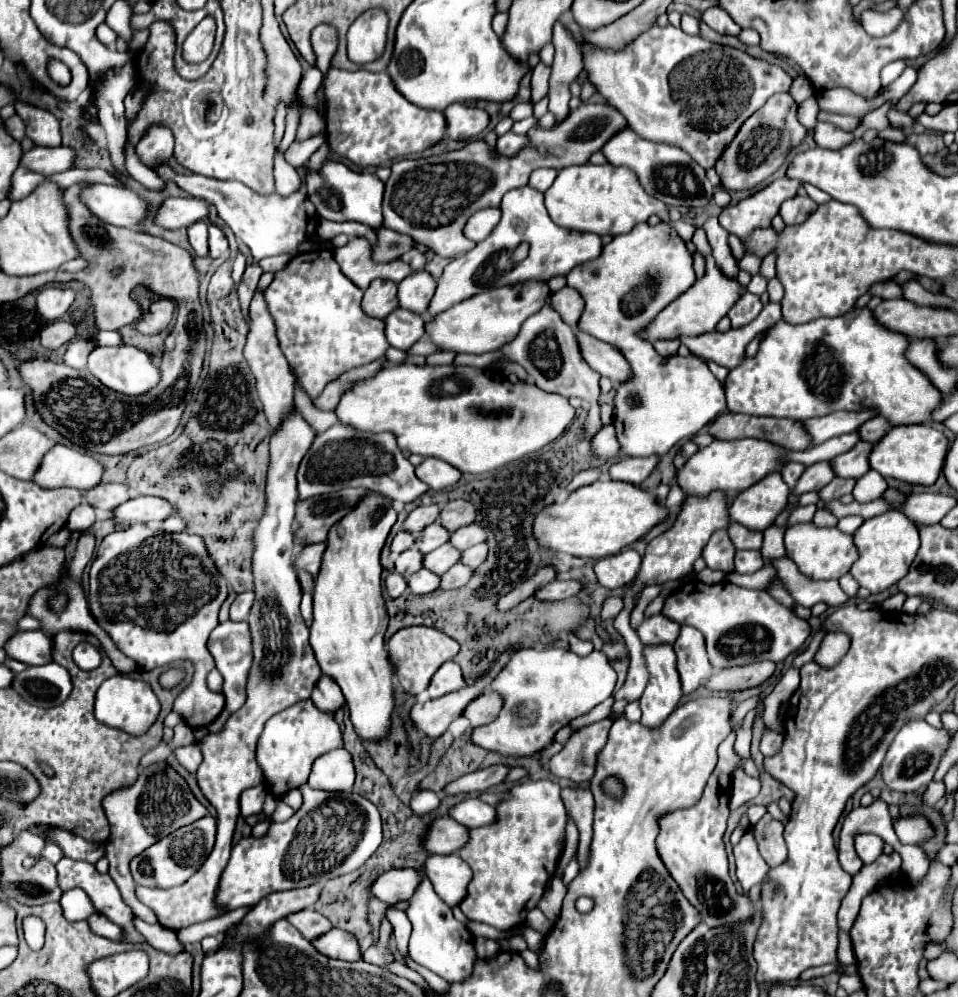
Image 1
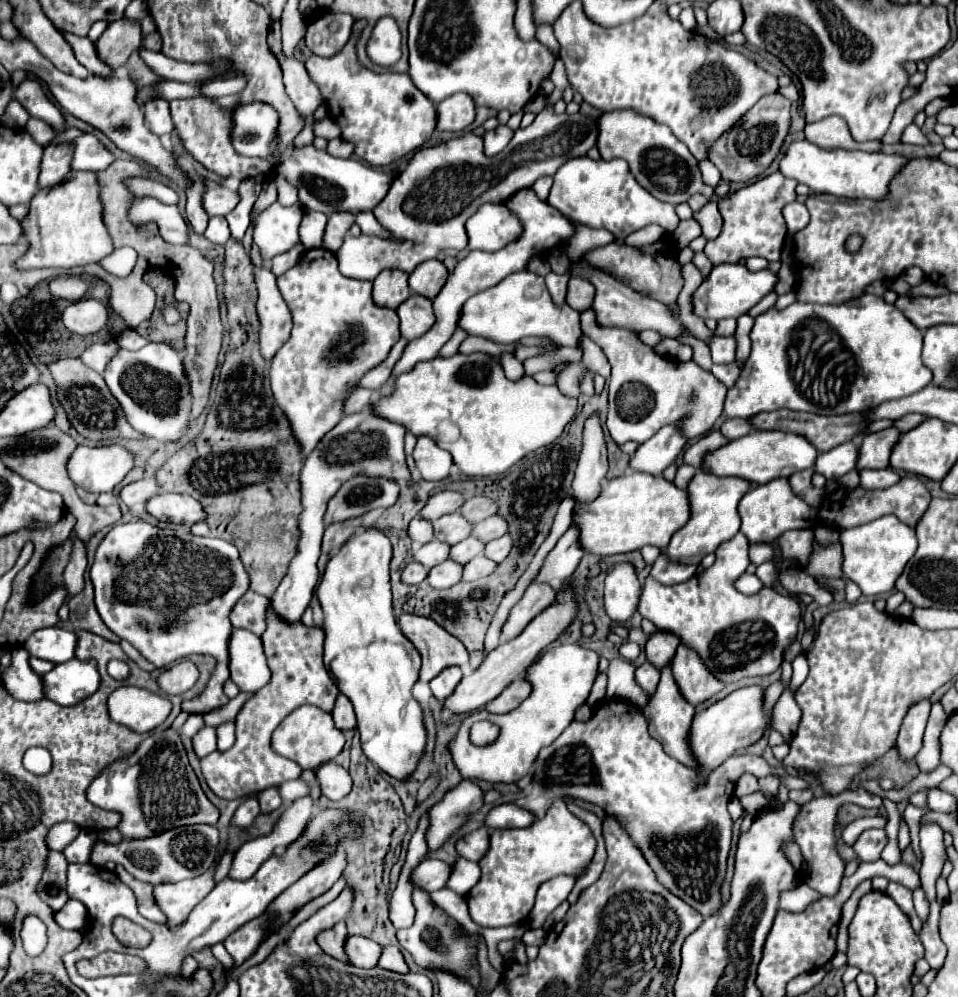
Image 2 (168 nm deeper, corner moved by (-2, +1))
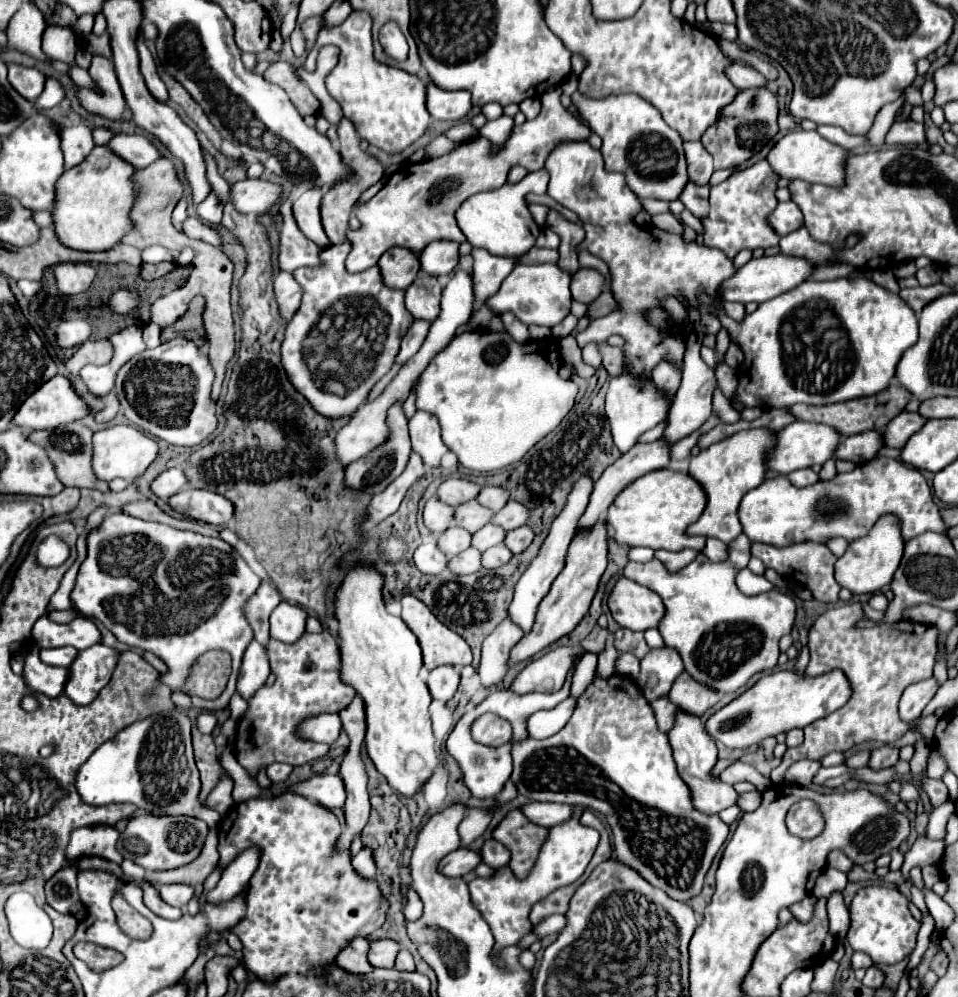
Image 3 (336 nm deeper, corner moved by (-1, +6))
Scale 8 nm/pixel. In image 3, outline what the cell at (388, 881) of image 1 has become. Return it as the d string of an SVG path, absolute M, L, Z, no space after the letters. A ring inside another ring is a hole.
M457 849L449 855L445 855L439 863L439 871L445 877L461 877L465 873L469 873L471 869L477 867L477 863L481 861L481 855L469 849Z

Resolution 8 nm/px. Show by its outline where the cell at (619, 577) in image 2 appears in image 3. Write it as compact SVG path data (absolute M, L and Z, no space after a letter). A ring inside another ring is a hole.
M619 577L615 581L607 605L613 619L631 631L647 631L649 627L657 627L665 613L661 597L655 591L641 587L627 577Z

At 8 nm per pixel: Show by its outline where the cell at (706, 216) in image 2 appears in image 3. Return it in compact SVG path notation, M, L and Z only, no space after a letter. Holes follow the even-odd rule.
M689 183L689 185L685 187L685 193L681 193L679 199L685 203L685 207L687 207L695 217L703 219L703 217L709 215L709 187L707 187L707 185L705 185L705 187L697 187L697 185Z

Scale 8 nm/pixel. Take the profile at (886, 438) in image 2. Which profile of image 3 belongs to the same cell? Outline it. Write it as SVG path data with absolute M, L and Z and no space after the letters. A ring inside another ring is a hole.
M899 413L897 417L893 417L893 421L889 421L889 425L883 431L883 445L887 447L895 447L901 449L907 439L919 431L925 425L923 417L917 417L917 413Z

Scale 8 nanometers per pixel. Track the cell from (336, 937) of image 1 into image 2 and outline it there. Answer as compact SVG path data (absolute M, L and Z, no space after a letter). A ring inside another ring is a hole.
M348 936L346 946L344 946L350 964L360 966L360 968L374 968L378 966L378 958L382 954L382 946L376 944L370 938L362 938L362 936Z

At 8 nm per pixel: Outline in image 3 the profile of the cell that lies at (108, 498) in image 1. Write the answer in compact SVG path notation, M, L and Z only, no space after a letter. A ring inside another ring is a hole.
M169 469L169 471L163 471L161 475L157 475L157 479L151 483L151 491L161 497L161 499L167 499L171 497L173 493L177 493L179 489L187 487L187 479L183 475L181 469Z

